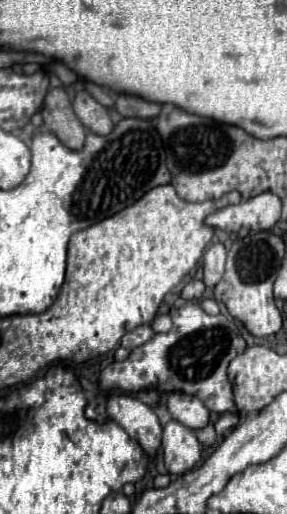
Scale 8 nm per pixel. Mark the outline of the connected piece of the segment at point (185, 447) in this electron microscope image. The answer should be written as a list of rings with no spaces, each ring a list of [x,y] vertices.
[[[170,420],[164,426],[162,450],[164,450],[164,464],[168,472],[174,476],[186,474],[200,460],[200,444],[194,432],[176,420]]]

